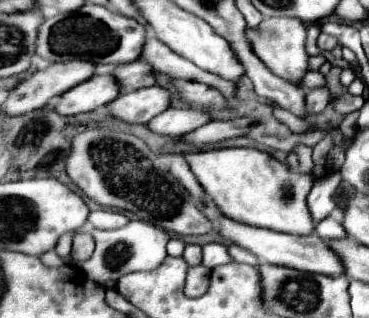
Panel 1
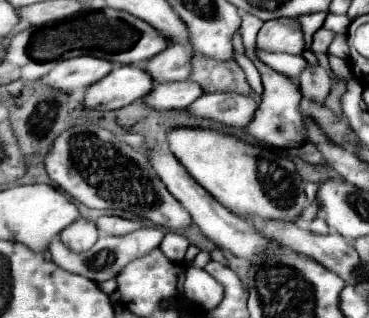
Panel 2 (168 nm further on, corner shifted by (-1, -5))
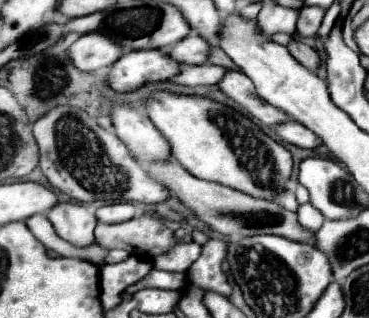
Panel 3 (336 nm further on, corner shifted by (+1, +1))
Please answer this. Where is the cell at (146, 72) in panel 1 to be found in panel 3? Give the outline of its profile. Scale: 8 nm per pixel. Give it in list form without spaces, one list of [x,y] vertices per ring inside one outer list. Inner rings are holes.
[[[191,32],[185,40],[177,42],[167,54],[171,54],[171,58],[179,58],[179,62],[183,64],[205,64],[209,58],[209,48],[211,44],[207,40]]]

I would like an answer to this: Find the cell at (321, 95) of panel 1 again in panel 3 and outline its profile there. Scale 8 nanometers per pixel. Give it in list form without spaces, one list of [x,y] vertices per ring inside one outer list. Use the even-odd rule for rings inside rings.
[[[293,38],[293,40],[287,44],[287,48],[289,48],[289,52],[291,52],[295,58],[299,58],[299,62],[303,62],[303,66],[309,66],[309,70],[315,70],[315,68],[319,66],[319,54],[317,54],[311,46],[303,44],[301,40]]]

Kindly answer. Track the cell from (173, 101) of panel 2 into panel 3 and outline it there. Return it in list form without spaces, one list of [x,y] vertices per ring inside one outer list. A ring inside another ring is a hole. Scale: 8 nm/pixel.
[[[203,64],[203,66],[185,66],[183,74],[179,74],[179,78],[175,78],[177,84],[185,84],[185,86],[201,86],[201,84],[217,84],[223,76],[225,76],[225,68],[223,66],[215,66],[215,64]]]

